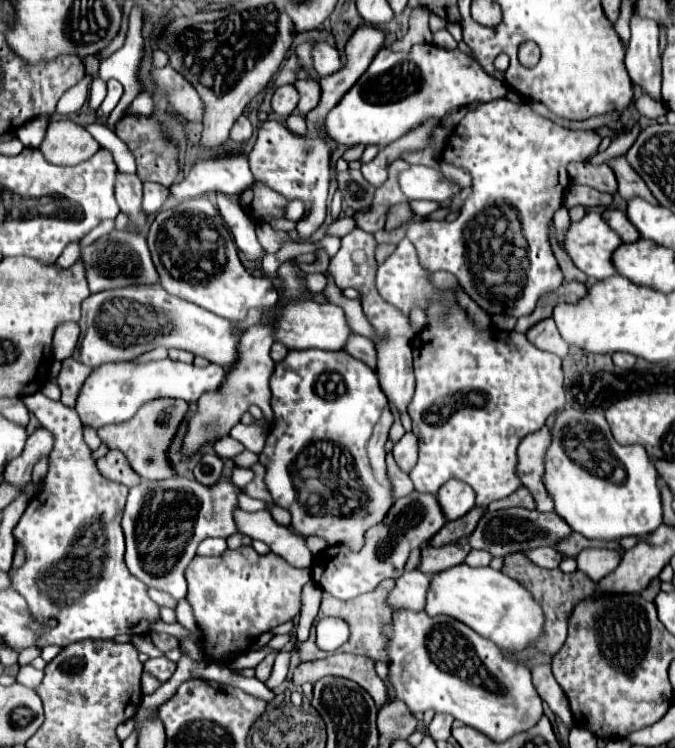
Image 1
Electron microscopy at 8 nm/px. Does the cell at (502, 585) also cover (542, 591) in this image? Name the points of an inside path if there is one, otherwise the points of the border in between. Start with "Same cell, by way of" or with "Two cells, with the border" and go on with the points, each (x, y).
Two cells, with the border (501, 570), (505, 575), (518, 581), (522, 588), (528, 589), (533, 599), (543, 610), (543, 632), (531, 647)

